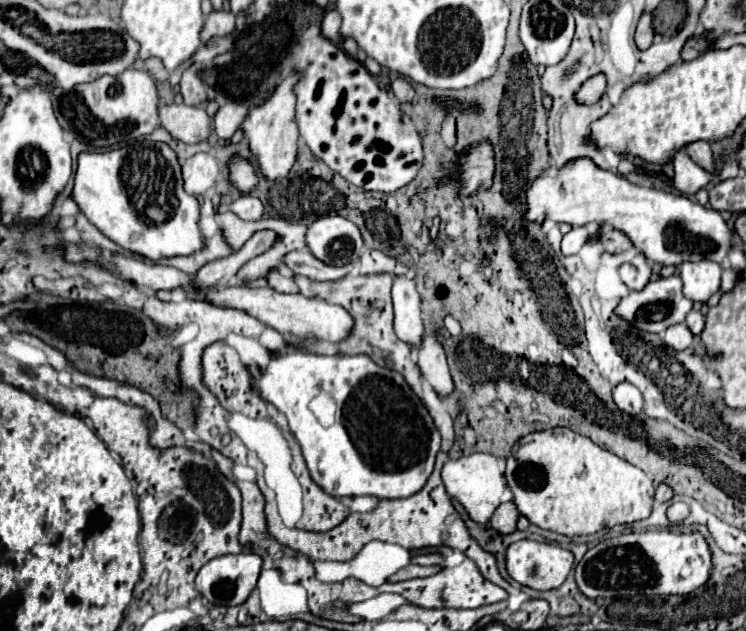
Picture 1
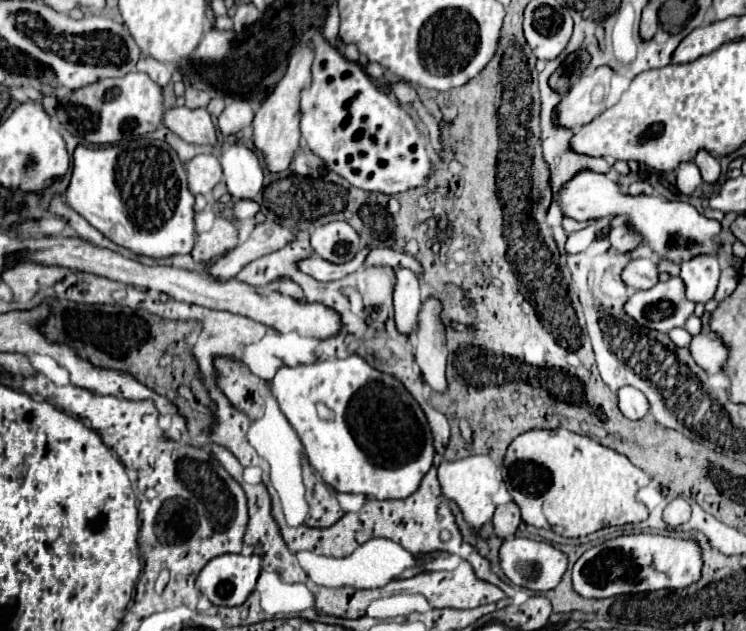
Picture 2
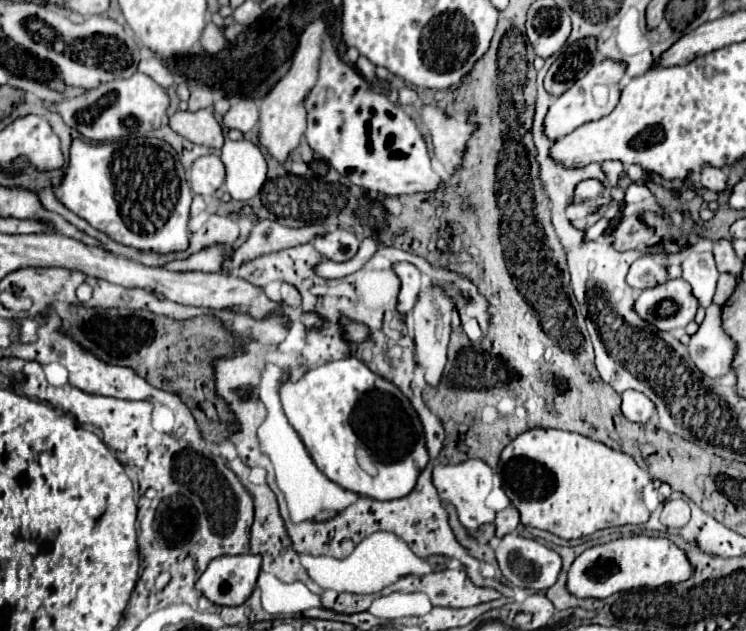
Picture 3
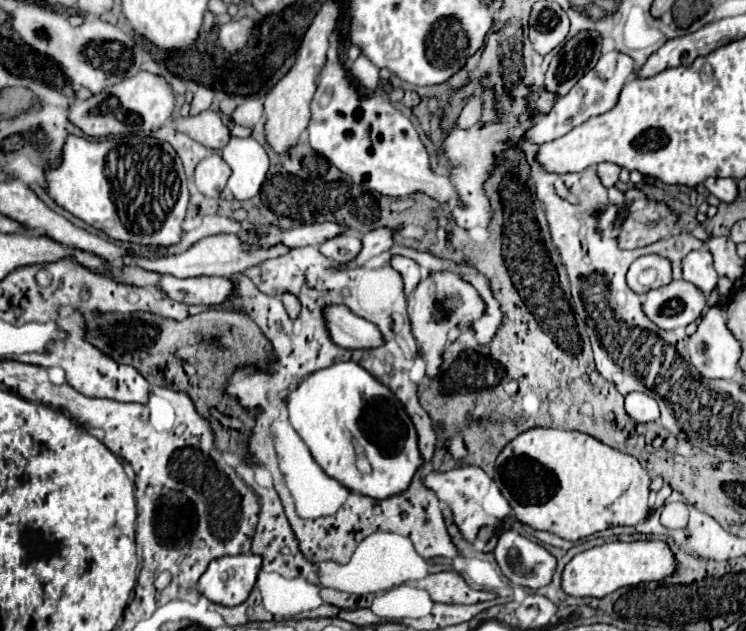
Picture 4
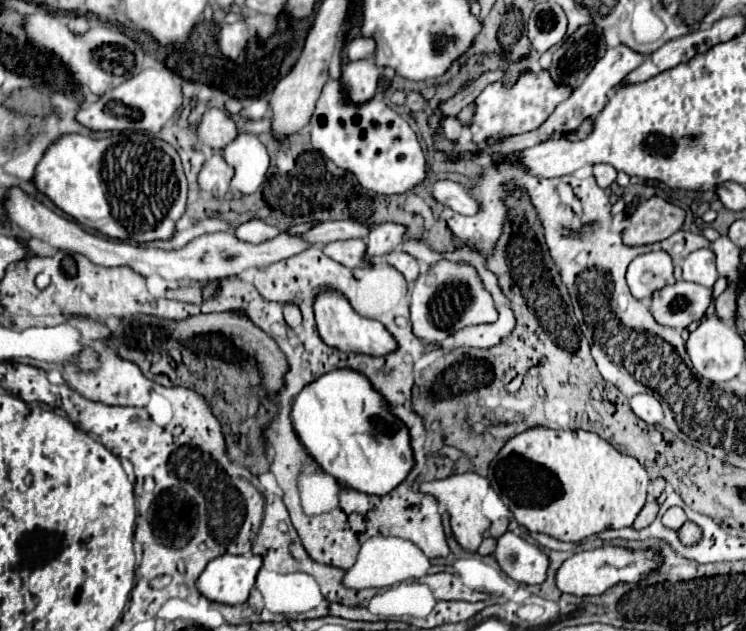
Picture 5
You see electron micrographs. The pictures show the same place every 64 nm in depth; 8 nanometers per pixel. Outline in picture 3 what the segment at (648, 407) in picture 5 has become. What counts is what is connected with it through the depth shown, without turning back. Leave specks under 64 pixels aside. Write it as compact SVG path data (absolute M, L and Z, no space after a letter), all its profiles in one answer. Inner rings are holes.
M624 390L622 392L622 414L630 422L646 422L654 414L654 404L642 392Z

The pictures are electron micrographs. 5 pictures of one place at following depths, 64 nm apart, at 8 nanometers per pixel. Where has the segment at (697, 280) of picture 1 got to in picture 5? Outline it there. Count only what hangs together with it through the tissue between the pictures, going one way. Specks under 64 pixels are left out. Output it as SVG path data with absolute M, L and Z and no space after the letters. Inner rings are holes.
M702 248L702 250L692 252L684 260L682 272L684 272L684 276L682 276L684 280L712 288L714 282L718 280L718 272L716 272L716 264L714 264L714 252L710 248Z

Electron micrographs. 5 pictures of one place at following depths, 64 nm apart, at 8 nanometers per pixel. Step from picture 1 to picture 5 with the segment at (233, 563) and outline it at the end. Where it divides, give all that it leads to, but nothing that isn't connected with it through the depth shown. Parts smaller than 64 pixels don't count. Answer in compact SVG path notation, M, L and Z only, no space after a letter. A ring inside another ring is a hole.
M224 554L212 560L200 574L196 586L202 596L220 604L244 604L262 566L260 556Z

